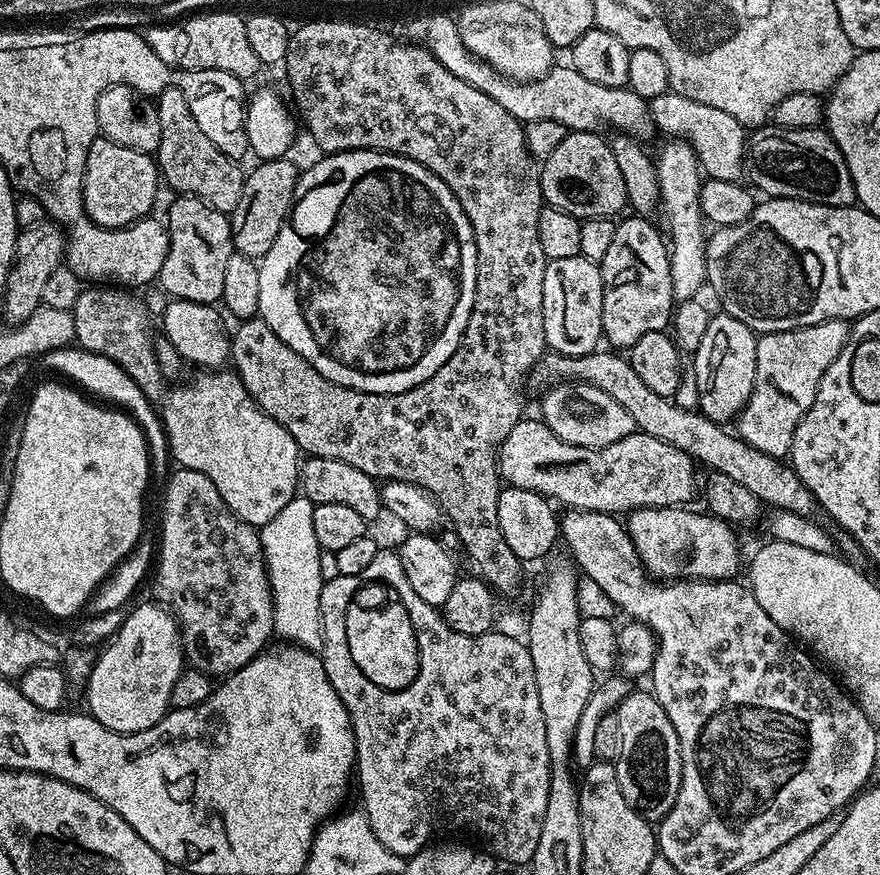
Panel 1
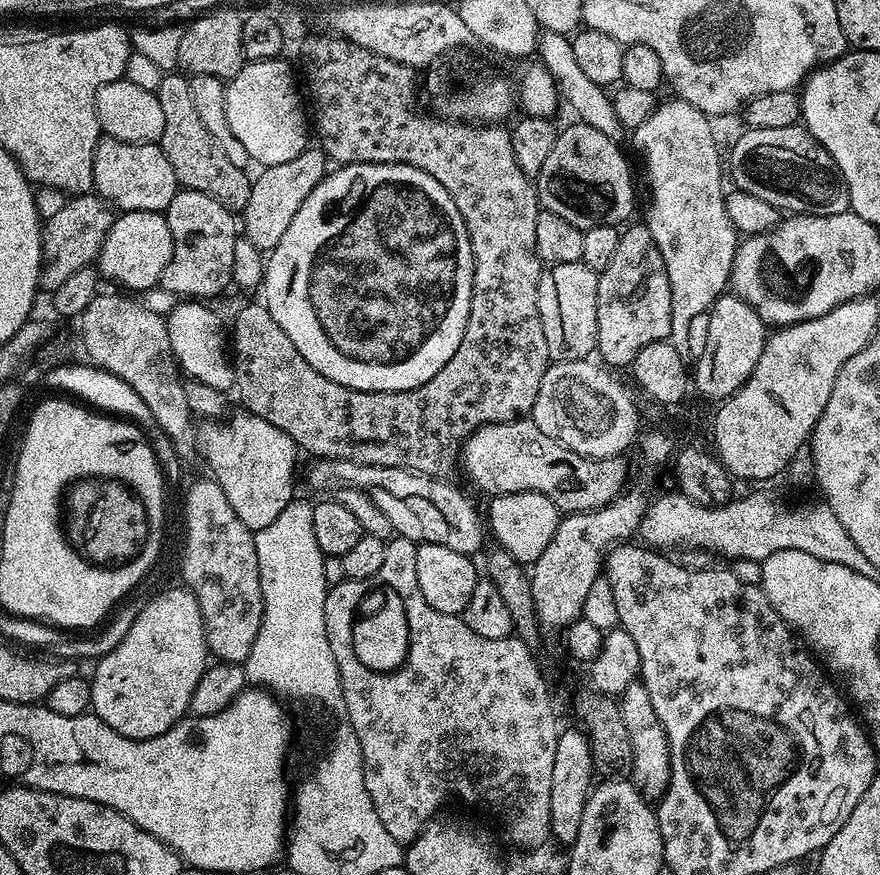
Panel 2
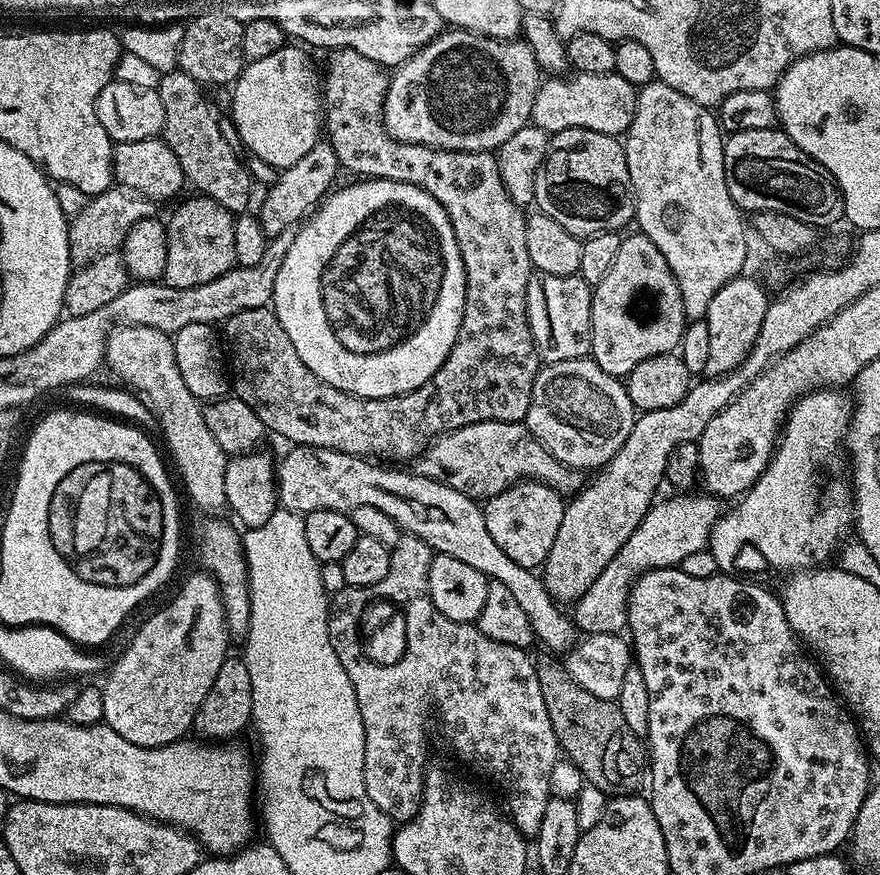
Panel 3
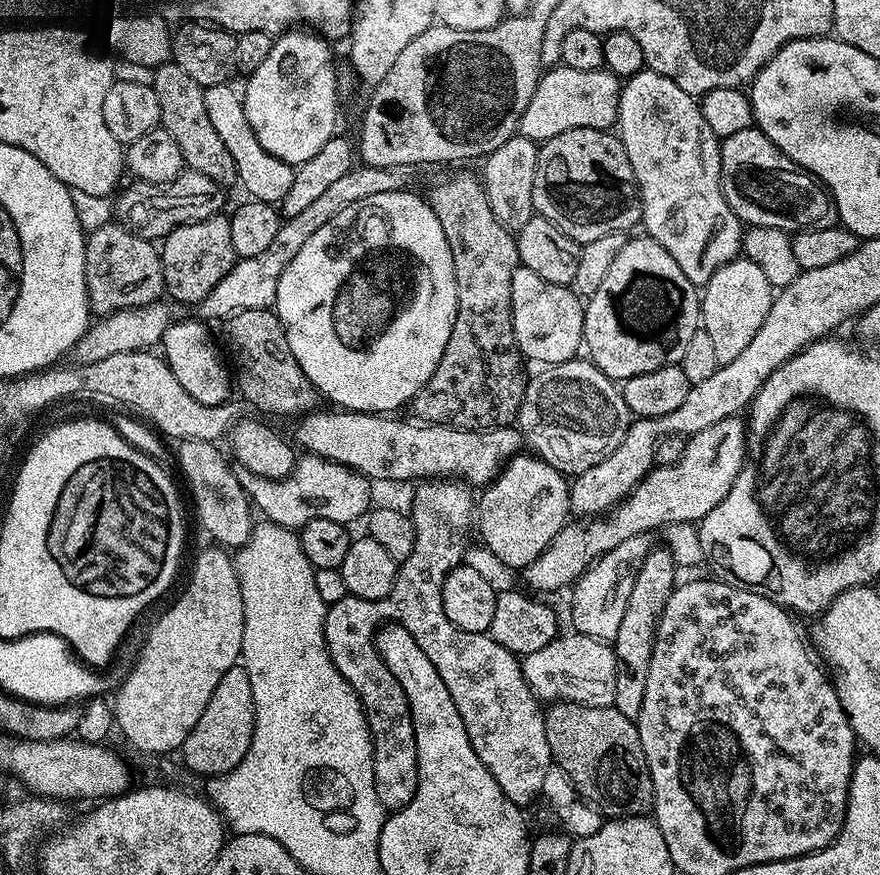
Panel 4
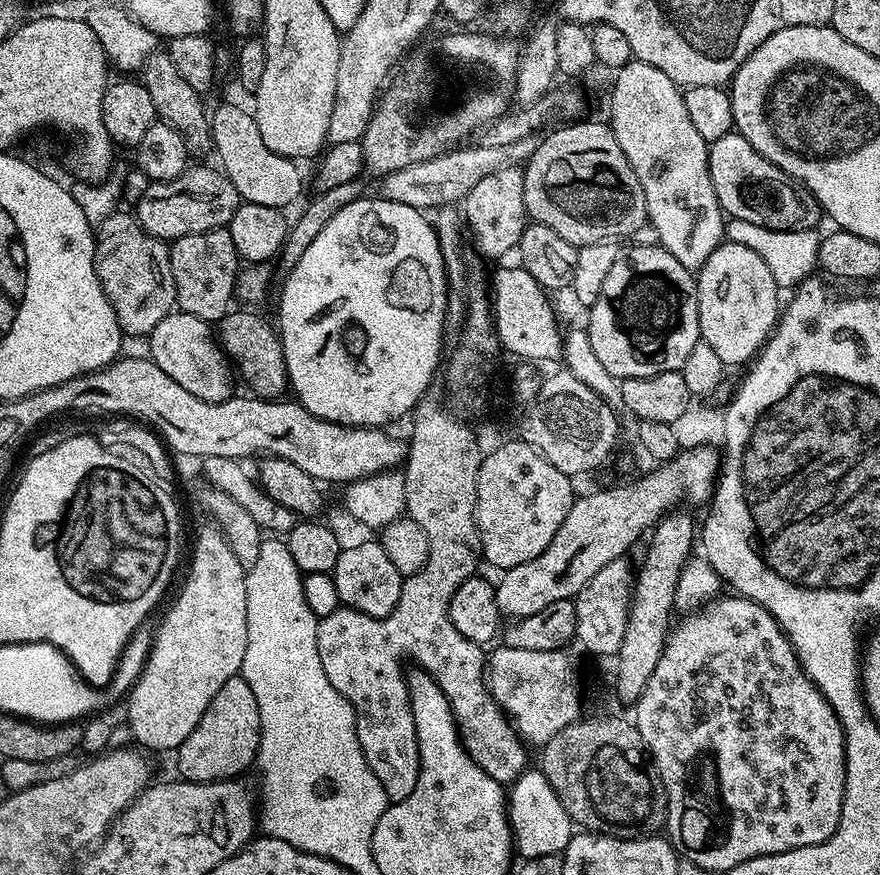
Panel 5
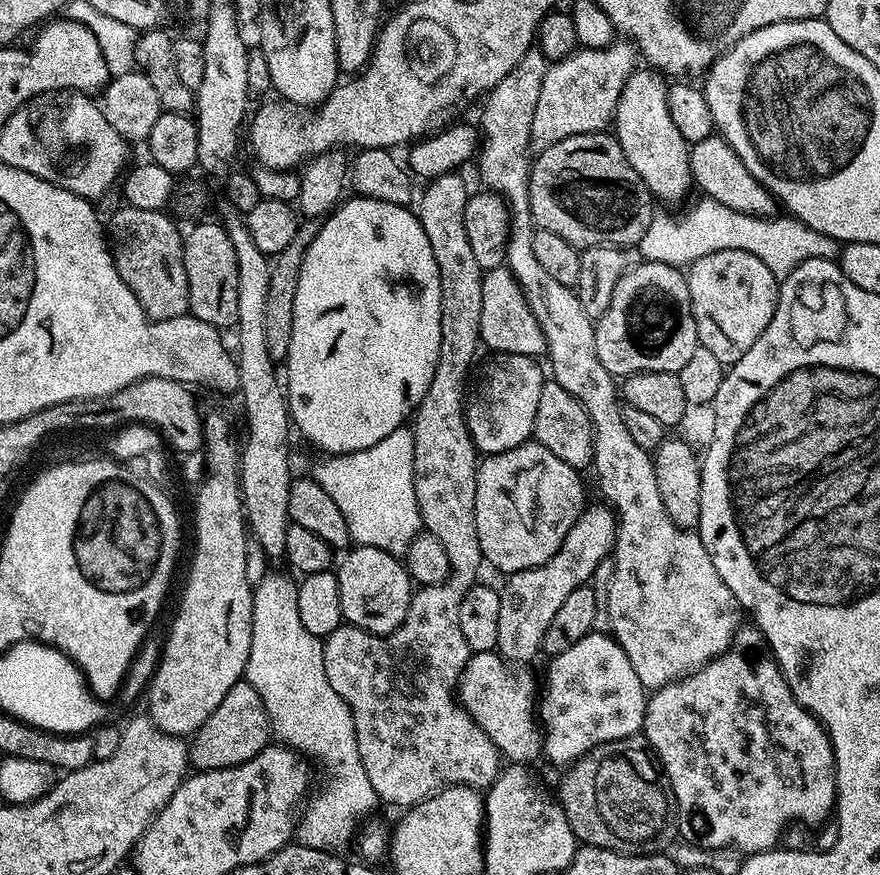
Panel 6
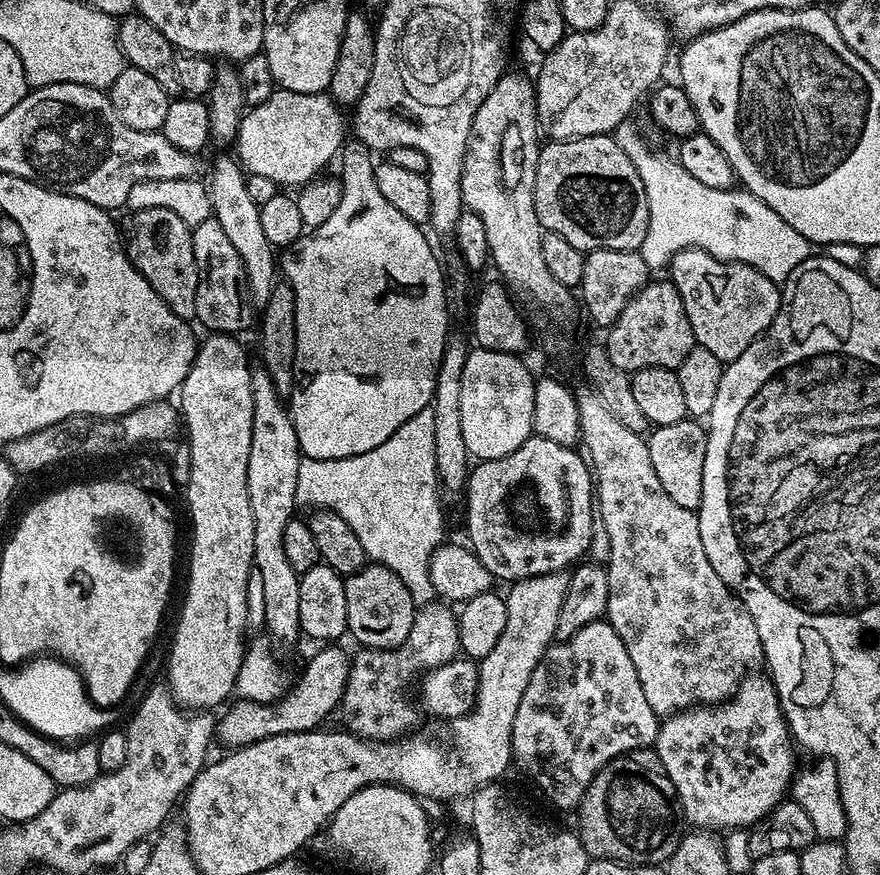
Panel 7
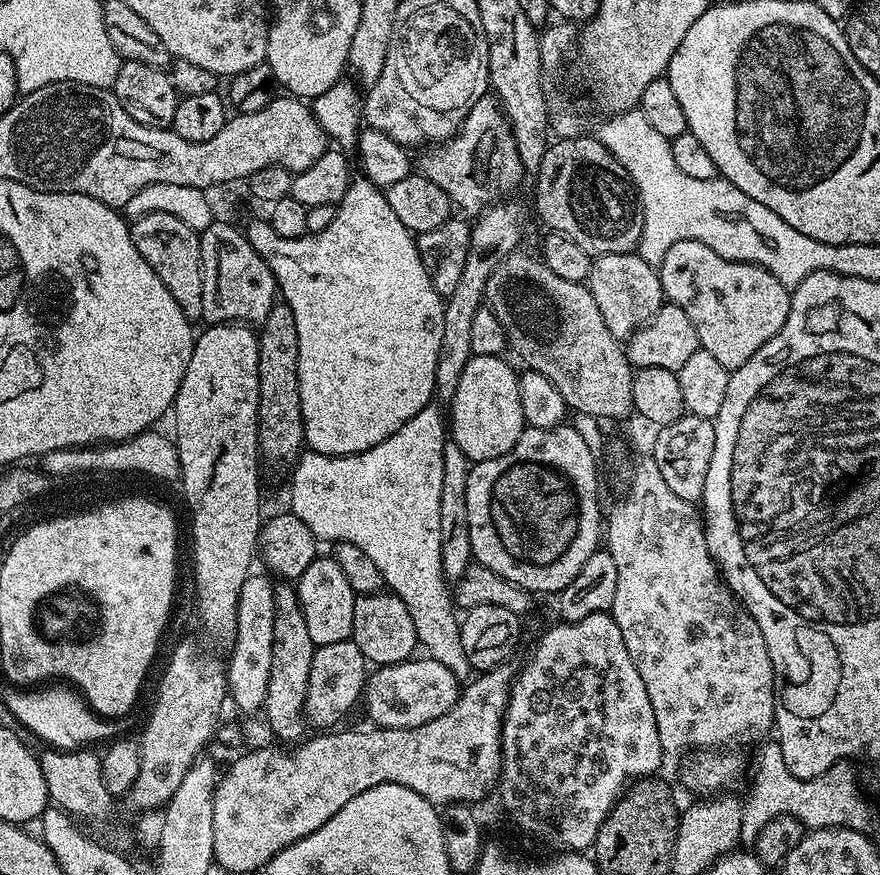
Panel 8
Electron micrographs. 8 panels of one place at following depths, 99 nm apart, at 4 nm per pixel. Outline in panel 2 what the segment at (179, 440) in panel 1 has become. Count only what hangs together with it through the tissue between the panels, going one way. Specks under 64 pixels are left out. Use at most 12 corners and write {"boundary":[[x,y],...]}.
{"boundary":[[247,410],[196,434],[246,526],[294,499],[296,444]]}

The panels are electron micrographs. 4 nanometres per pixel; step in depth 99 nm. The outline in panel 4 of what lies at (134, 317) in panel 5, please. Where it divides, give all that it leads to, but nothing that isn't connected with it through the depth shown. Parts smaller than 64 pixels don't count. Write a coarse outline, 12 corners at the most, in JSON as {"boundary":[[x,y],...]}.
{"boundary":[[119,222],[87,233],[93,313],[165,295],[160,248]]}

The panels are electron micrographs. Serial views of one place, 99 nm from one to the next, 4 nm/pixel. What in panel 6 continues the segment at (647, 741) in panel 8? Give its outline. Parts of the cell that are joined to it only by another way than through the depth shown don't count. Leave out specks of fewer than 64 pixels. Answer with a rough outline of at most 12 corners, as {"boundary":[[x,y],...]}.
{"boundary":[[611,635],[551,657],[542,756],[571,766],[643,729],[646,690]]}

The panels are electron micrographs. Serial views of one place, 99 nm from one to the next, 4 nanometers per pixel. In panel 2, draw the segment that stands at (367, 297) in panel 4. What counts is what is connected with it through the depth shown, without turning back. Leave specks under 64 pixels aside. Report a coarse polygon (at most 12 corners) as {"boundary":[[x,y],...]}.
{"boundary":[[346,164],[267,257],[318,374],[414,390],[474,262],[442,182]]}

